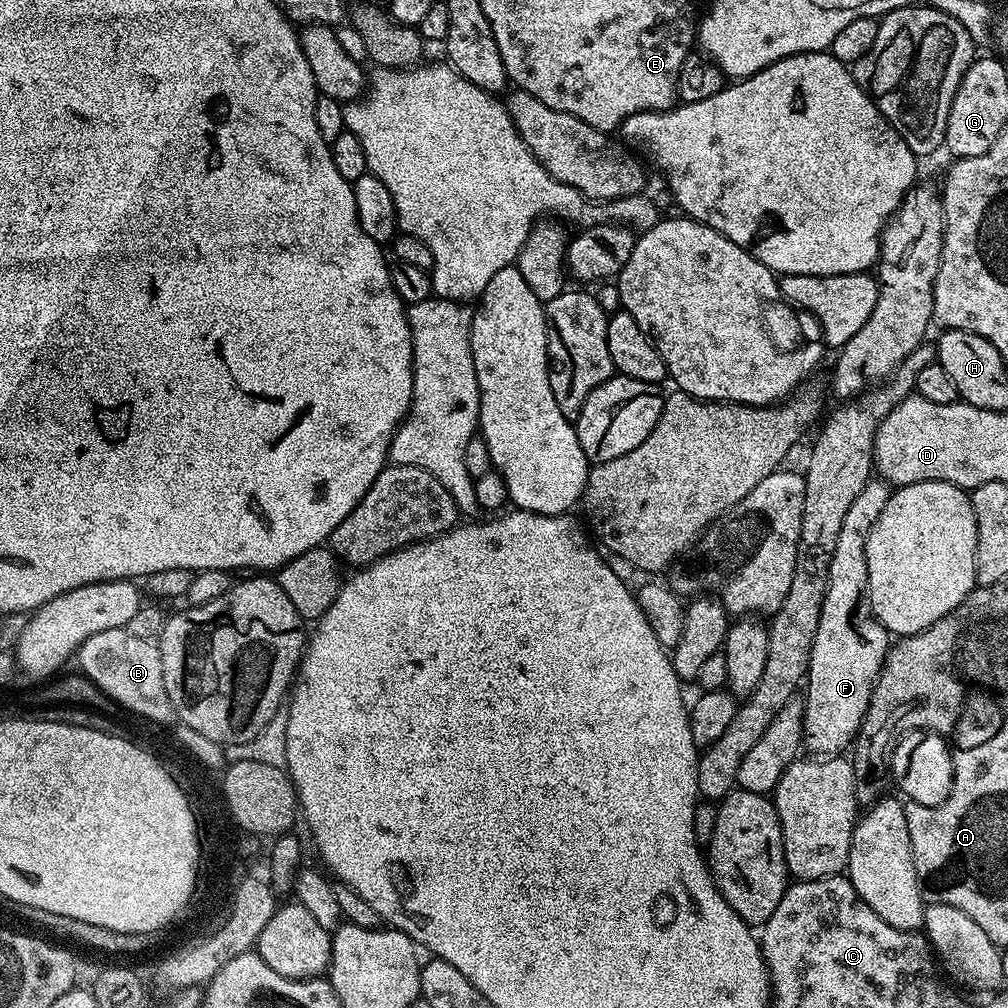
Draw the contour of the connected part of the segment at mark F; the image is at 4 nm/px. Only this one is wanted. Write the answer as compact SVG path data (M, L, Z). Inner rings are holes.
M883 478L870 479L862 486L862 494L854 498L850 510L846 510L846 518L842 518L842 530L838 530L838 543L830 558L828 589L822 602L822 614L818 614L818 630L814 630L806 691L802 696L803 743L807 751L808 748L812 751L809 753L824 758L843 753L855 741L872 697L872 687L888 656L890 634L872 613L866 595L866 538L870 538L870 530L892 494L893 489Z

